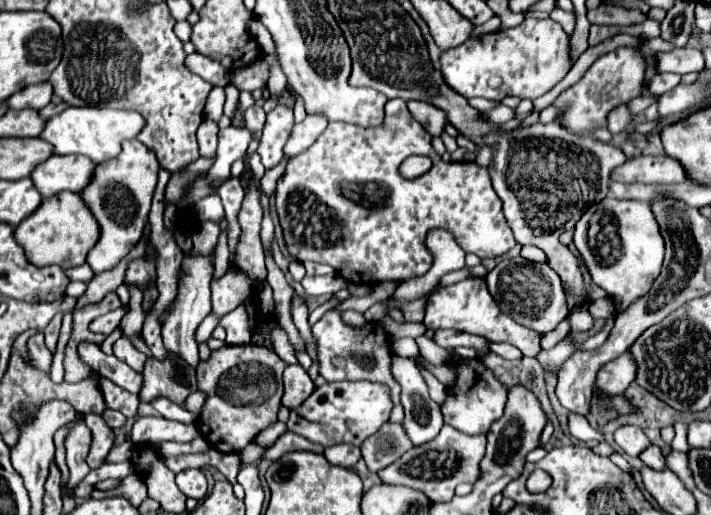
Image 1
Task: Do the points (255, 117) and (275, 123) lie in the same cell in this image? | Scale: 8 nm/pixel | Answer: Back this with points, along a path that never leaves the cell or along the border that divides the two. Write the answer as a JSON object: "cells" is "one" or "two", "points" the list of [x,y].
{"cells":"two","points":[[259,141],[262,137],[262,130],[264,129],[267,114]]}

